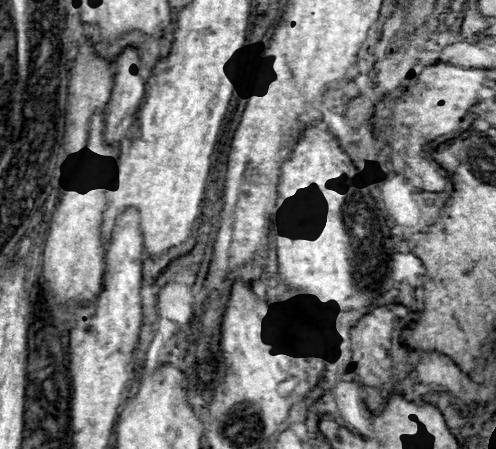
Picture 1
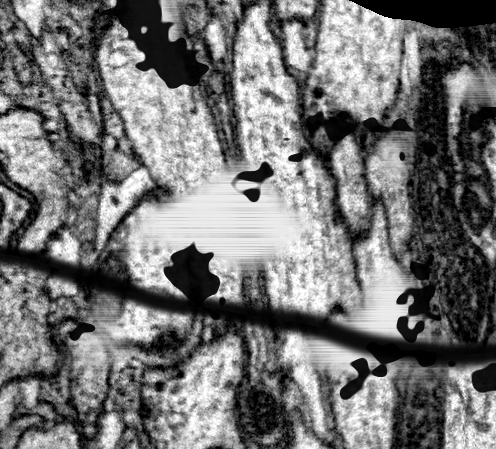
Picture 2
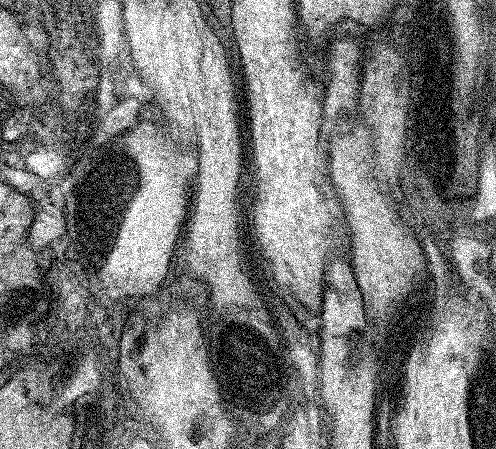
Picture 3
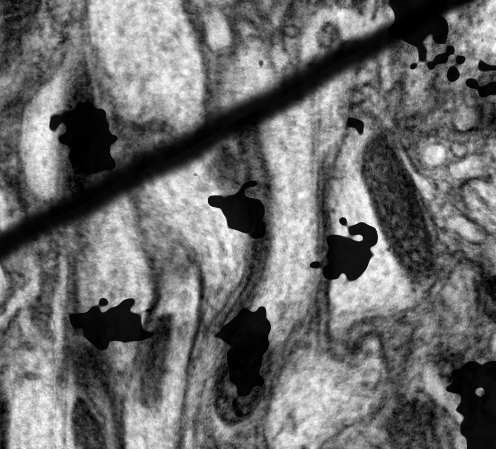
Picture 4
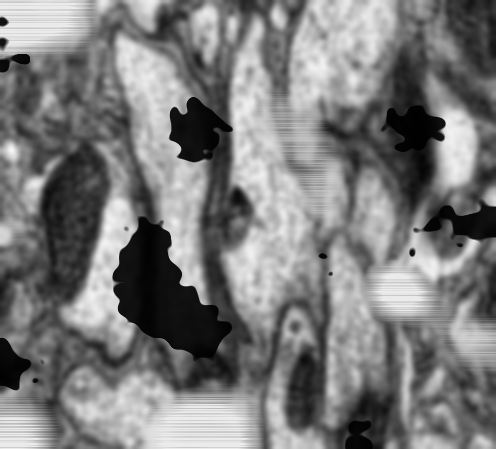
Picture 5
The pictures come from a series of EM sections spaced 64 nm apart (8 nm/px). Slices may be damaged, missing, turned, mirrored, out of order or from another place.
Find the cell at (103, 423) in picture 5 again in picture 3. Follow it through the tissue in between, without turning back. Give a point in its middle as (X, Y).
(174, 392)

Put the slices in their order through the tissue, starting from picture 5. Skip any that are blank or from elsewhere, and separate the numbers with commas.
5, 4, 3, 2, 1

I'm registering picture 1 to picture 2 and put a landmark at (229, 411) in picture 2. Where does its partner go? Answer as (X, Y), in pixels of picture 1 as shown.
(235, 375)

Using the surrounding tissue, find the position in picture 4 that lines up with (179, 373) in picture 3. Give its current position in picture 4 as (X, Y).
(309, 367)

